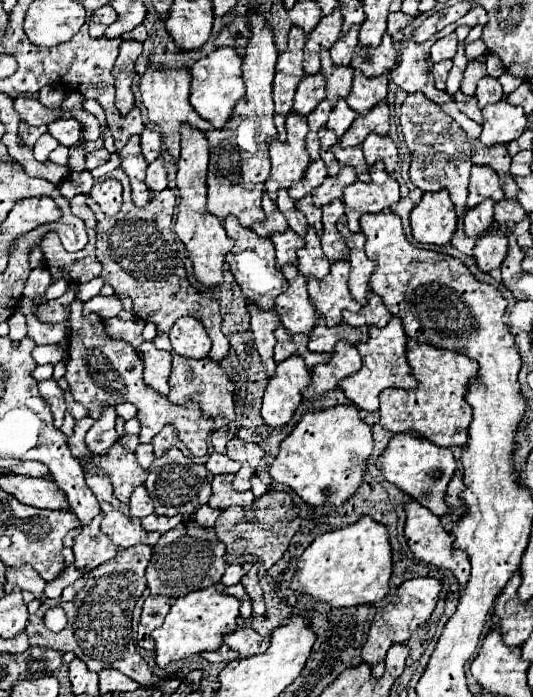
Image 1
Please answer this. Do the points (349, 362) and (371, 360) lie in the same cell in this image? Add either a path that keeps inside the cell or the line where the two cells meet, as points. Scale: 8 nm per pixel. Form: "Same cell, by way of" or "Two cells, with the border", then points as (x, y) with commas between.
Two cells, with the border (338, 388), (340, 381), (344, 377), (353, 375), (358, 369), (362, 368), (362, 358), (355, 344)

